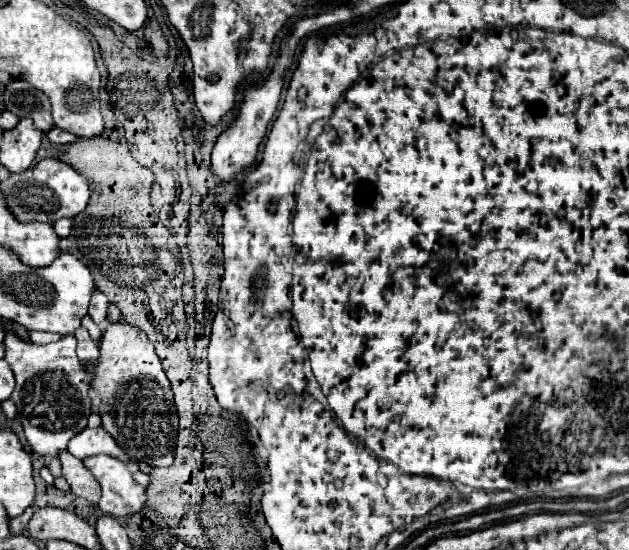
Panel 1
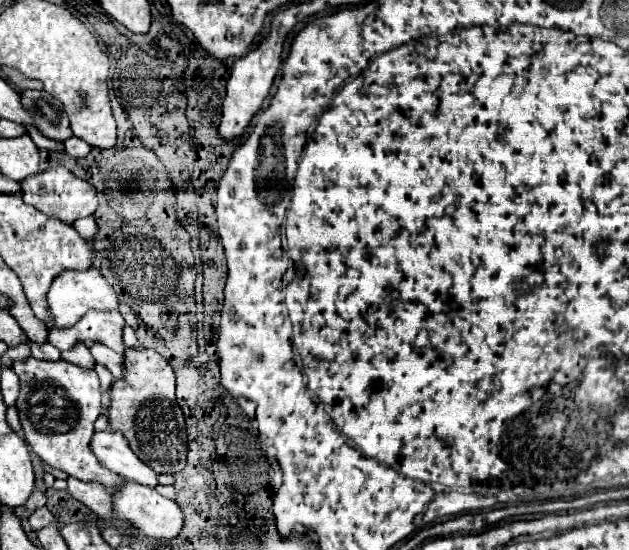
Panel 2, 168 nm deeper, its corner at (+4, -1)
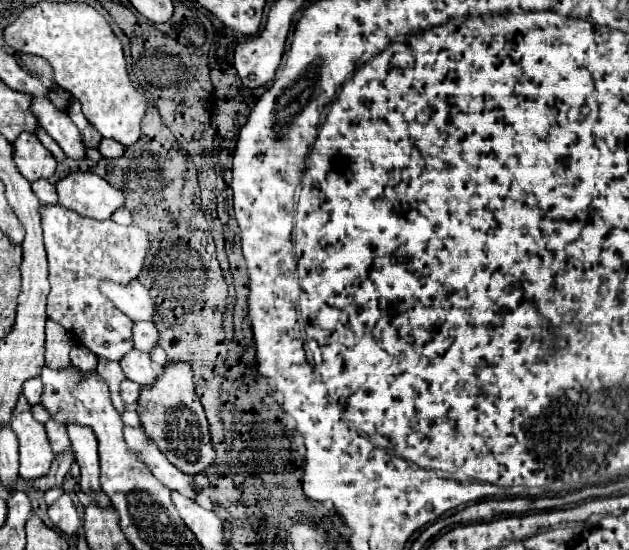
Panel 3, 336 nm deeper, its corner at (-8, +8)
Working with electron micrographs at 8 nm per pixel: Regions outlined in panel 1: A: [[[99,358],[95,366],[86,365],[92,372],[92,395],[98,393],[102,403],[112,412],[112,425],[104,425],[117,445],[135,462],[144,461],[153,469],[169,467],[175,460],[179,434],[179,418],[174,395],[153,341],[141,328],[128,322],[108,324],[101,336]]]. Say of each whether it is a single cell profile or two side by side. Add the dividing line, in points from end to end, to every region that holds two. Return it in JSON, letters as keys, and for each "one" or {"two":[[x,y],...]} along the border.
{"A":"one"}

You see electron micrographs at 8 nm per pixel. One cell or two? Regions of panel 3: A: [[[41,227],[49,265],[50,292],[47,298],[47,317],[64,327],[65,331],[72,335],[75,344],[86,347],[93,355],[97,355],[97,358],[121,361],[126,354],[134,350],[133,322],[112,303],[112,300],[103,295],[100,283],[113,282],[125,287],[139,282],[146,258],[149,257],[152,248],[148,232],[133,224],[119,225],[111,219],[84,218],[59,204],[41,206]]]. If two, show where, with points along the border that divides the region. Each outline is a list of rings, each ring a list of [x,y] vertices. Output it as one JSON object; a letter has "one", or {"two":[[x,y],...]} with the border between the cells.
{"A":"one"}

